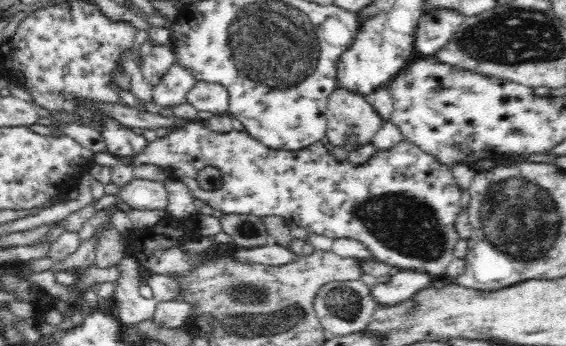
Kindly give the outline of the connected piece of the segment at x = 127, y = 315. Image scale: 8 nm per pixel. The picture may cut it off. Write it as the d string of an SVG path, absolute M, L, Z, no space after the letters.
M125 256L118 265L121 275L115 282L114 296L110 302L115 315L124 326L153 319L158 311L158 302L138 293L138 288L142 286L142 277L138 275L136 259Z

